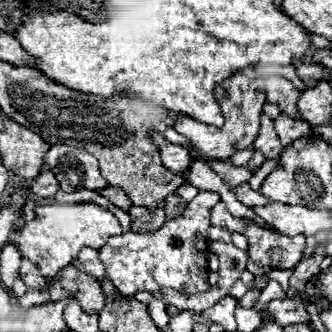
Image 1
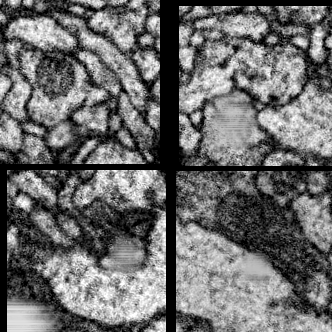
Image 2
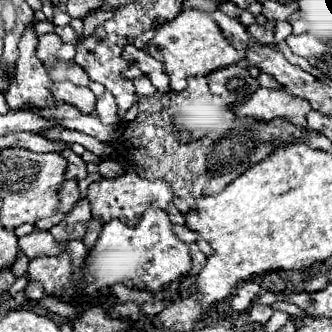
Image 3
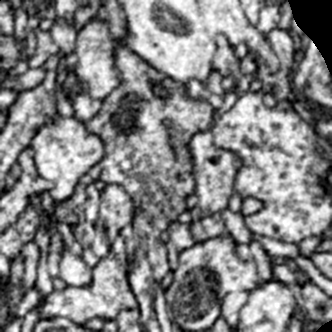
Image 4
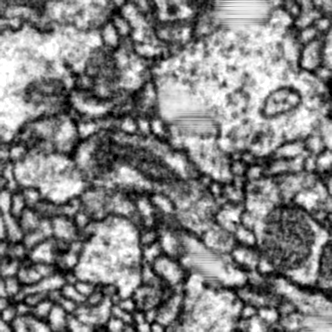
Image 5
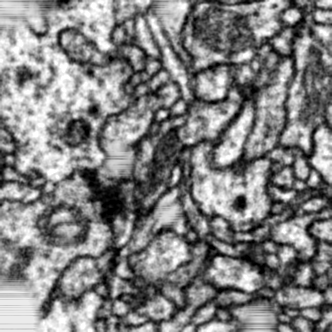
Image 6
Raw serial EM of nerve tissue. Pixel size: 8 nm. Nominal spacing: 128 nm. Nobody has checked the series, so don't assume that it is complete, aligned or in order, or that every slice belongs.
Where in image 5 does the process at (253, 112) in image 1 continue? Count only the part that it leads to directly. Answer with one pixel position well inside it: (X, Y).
(198, 138)

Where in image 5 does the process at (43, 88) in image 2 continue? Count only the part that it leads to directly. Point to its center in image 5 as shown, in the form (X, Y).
(290, 243)

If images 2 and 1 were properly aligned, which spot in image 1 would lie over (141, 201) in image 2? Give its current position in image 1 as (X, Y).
(198, 108)

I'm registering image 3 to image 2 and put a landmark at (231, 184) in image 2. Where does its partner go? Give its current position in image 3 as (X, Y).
(198, 138)

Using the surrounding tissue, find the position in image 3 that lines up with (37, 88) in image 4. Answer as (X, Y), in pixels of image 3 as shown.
(251, 47)

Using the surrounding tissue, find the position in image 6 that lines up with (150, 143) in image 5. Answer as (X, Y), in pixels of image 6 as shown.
(128, 179)

